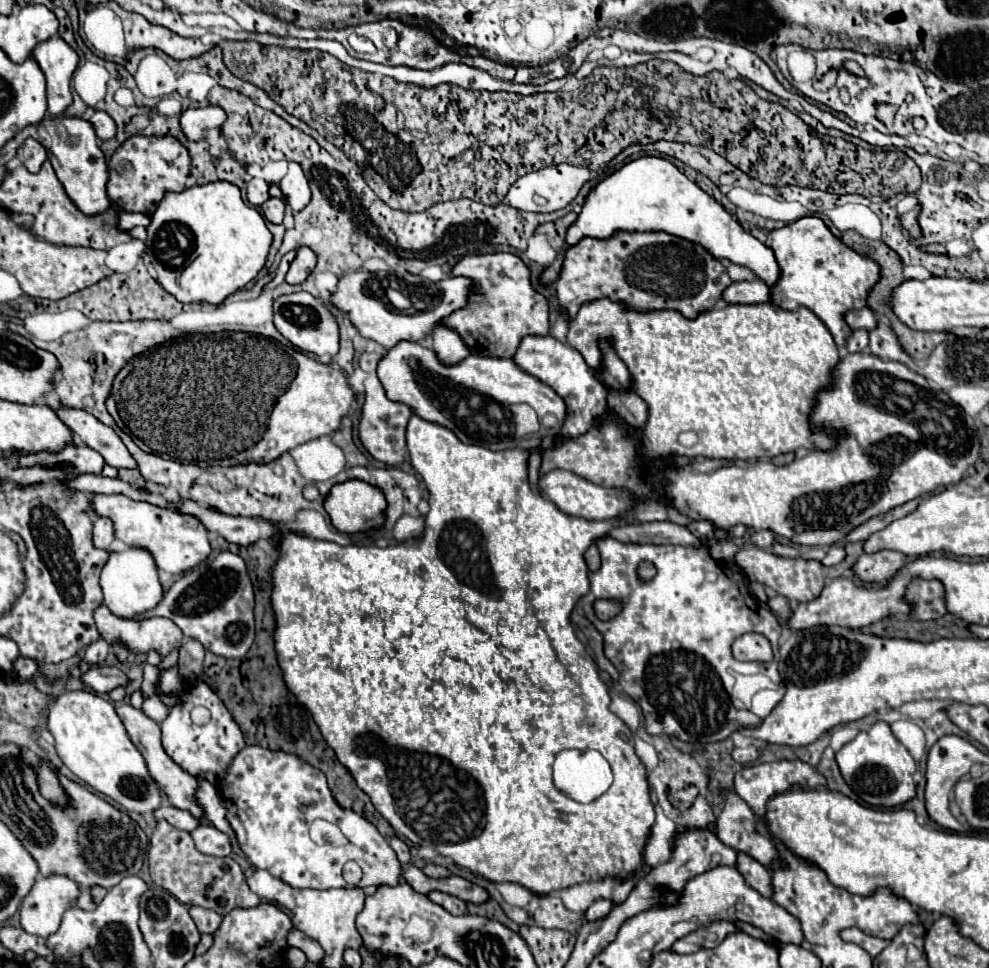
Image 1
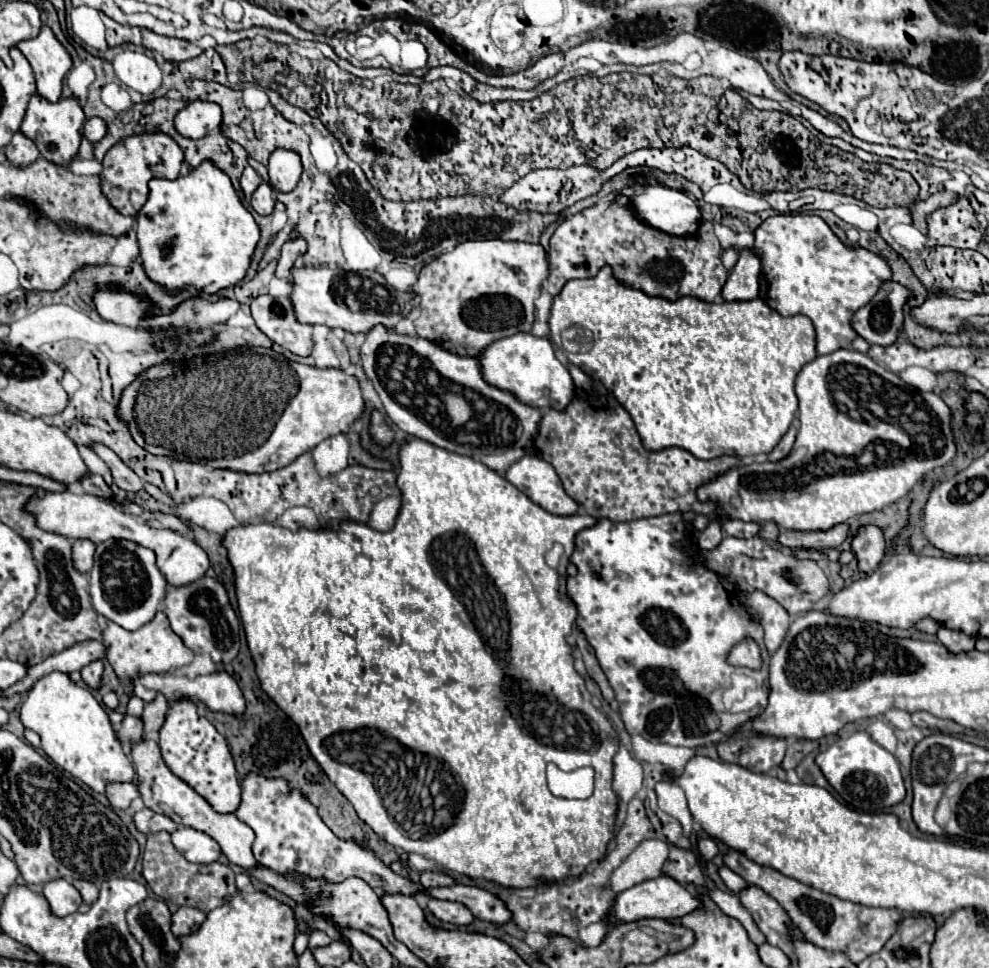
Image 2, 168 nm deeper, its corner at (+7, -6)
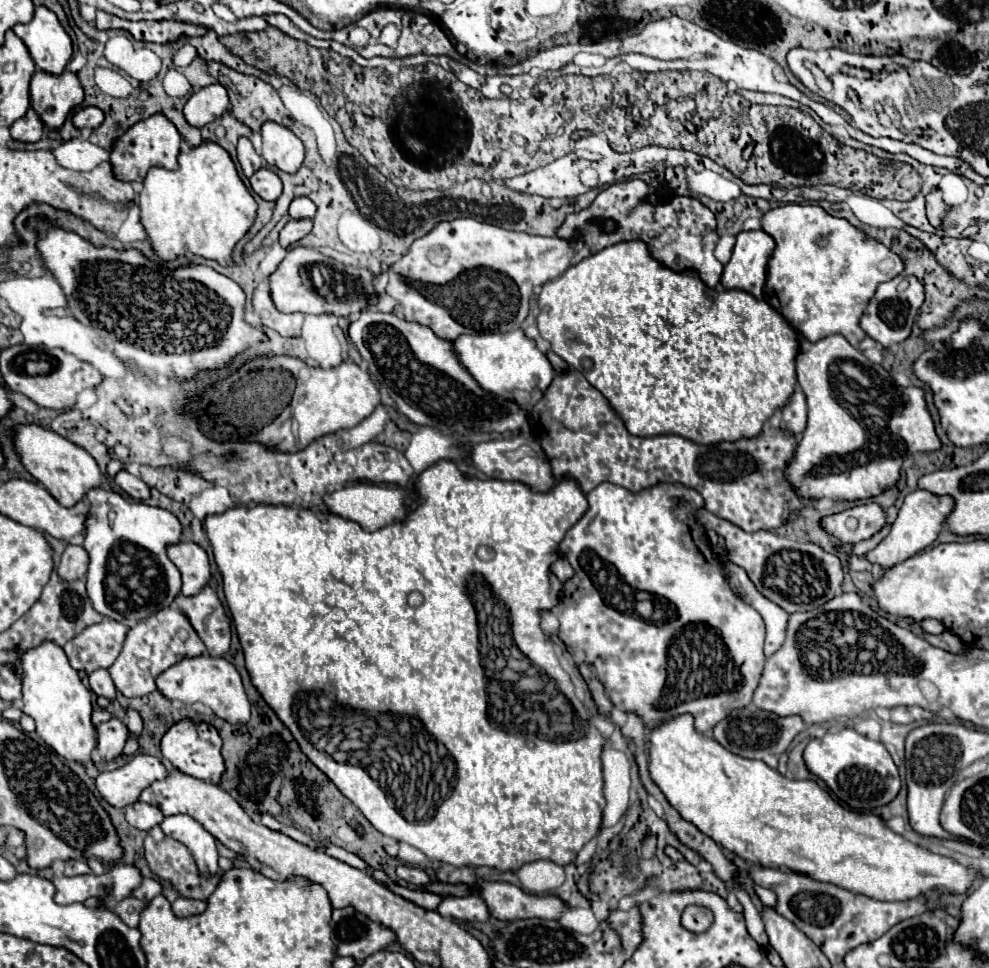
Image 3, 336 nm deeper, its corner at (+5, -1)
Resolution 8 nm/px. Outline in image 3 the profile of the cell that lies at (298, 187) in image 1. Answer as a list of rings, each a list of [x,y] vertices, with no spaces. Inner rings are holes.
[[[266,122],[262,126],[262,158],[286,174],[296,174],[304,162],[304,144],[288,128]]]

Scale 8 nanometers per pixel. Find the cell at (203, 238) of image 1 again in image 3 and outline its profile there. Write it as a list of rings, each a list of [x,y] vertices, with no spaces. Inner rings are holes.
[[[204,142],[198,148],[192,148],[188,154],[180,154],[176,170],[150,168],[148,176],[144,178],[144,188],[138,196],[138,206],[140,206],[140,222],[148,234],[148,240],[152,242],[156,256],[162,262],[172,262],[184,256],[184,252],[192,252],[194,256],[216,260],[220,266],[228,266],[232,262],[234,246],[252,228],[258,210],[248,188],[238,178],[236,166],[230,160],[228,152],[214,142]]]

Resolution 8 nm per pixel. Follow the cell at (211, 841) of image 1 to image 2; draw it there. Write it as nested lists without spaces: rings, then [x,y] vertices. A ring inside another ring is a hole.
[[[180,827],[172,835],[174,847],[190,861],[190,863],[200,863],[208,865],[218,861],[220,857],[220,845],[206,833],[196,831],[192,827]]]

